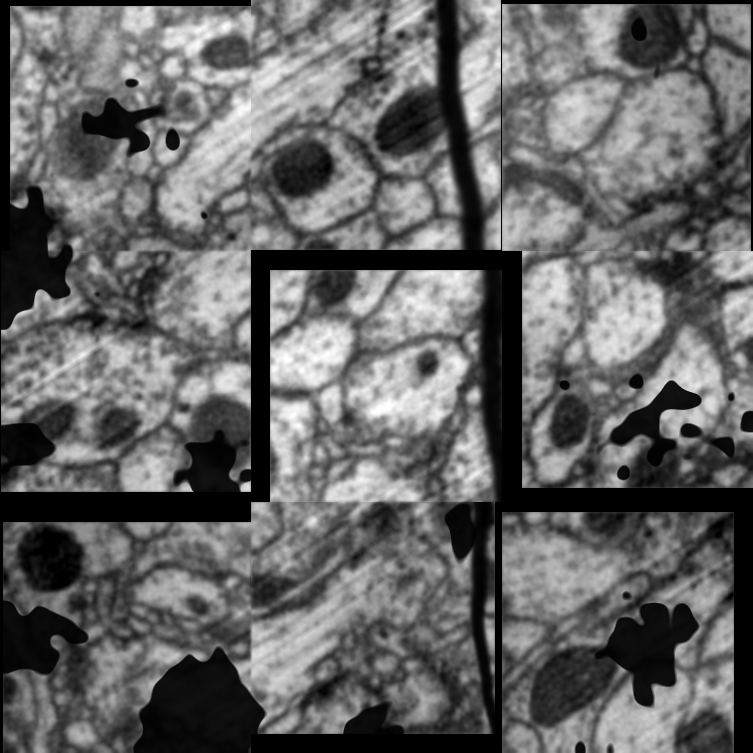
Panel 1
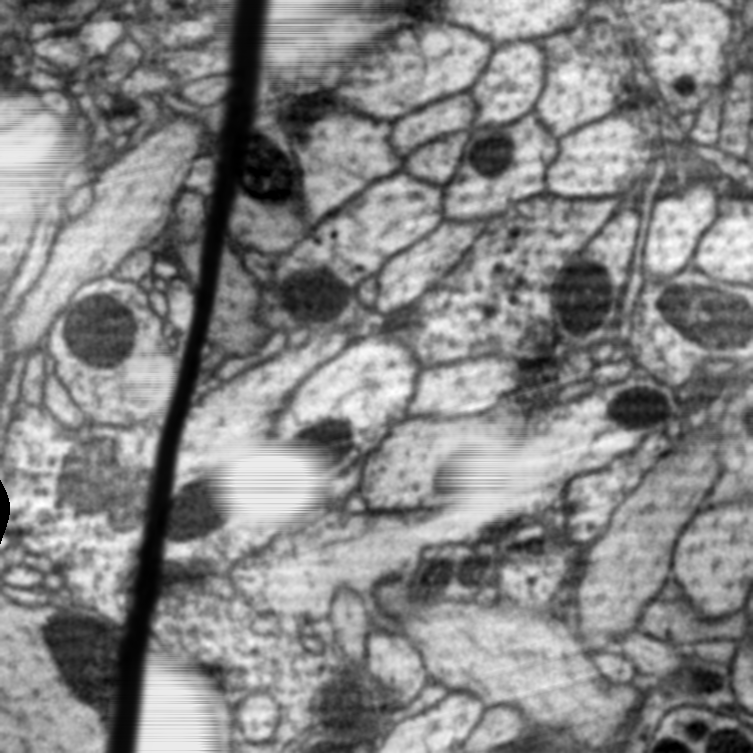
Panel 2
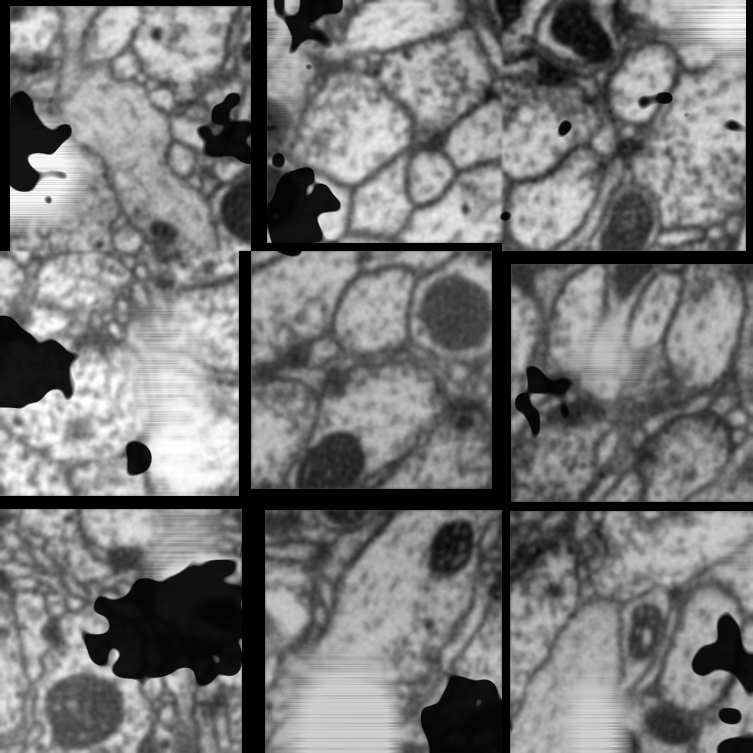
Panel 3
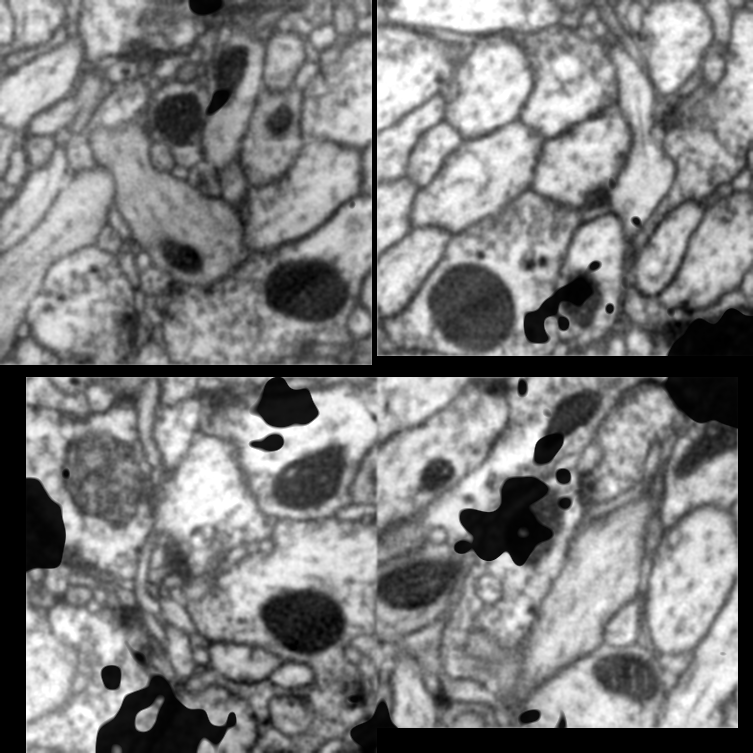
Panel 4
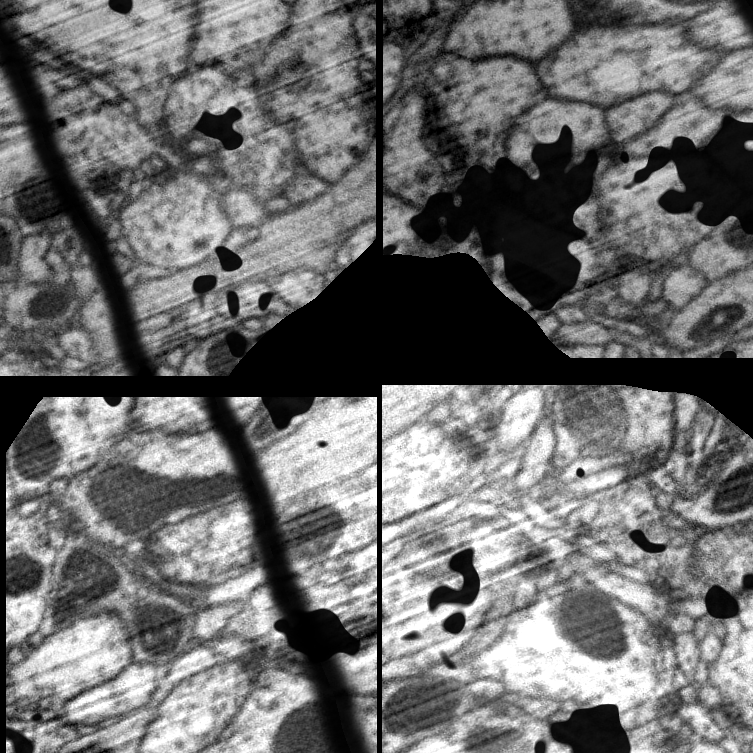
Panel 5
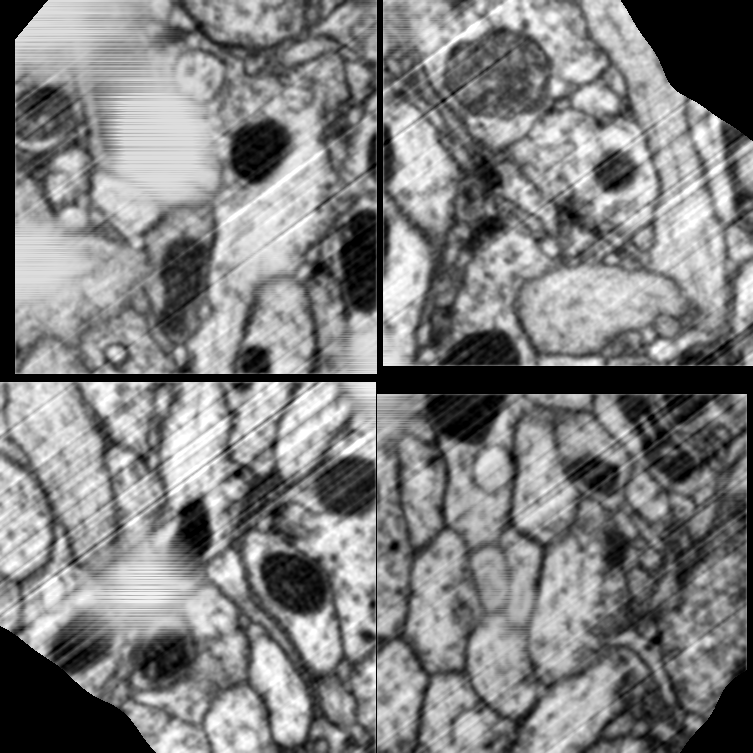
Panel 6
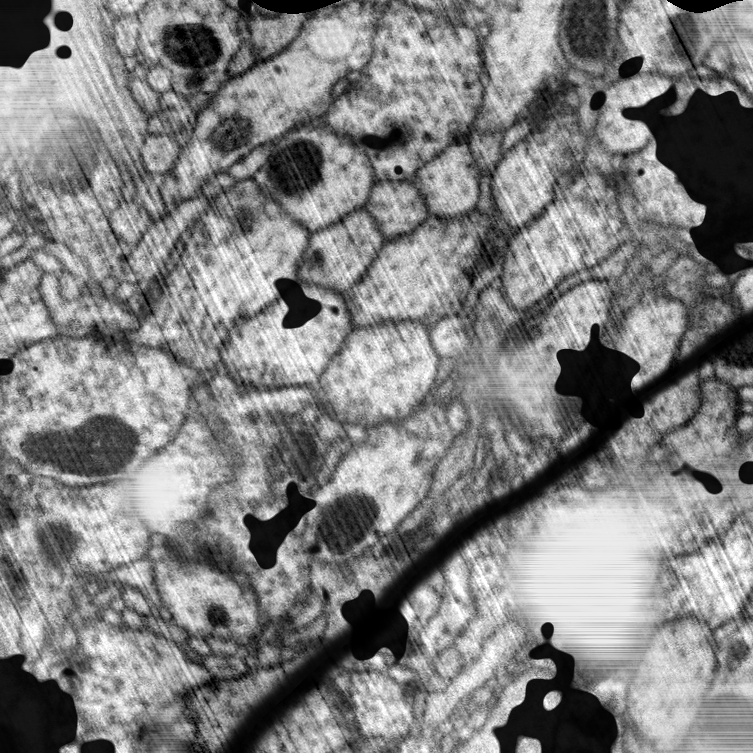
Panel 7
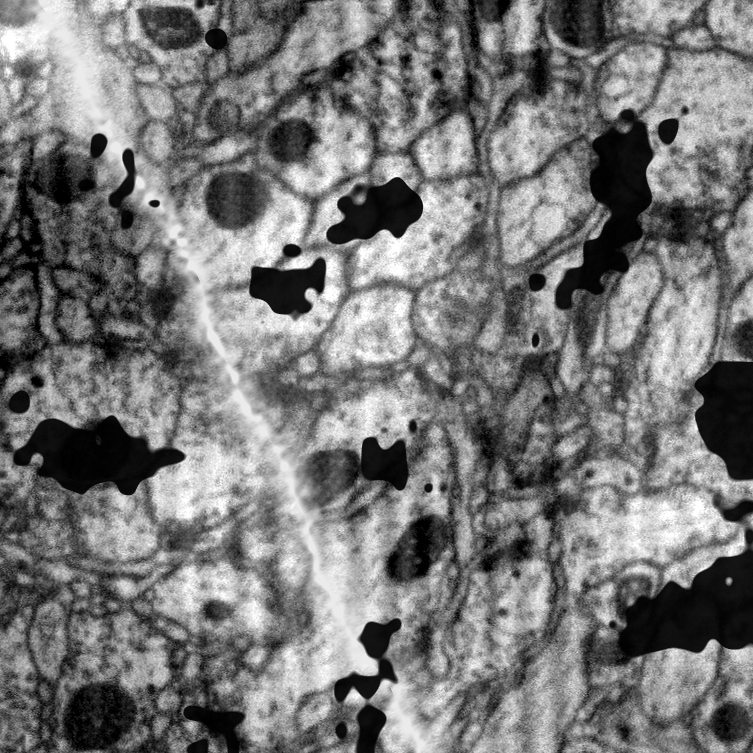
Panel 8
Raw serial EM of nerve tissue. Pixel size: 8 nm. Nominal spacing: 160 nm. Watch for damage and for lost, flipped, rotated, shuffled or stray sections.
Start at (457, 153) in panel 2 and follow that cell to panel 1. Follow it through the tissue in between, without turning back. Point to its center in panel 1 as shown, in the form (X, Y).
(404, 203)

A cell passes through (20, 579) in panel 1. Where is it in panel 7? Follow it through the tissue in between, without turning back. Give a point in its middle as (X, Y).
(58, 530)

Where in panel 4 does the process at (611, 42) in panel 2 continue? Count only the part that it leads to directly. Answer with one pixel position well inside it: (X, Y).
(574, 81)

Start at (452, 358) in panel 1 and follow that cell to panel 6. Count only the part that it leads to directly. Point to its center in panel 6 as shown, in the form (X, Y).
(422, 481)

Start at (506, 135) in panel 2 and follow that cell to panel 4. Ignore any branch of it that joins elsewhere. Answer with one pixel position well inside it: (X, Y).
(480, 176)

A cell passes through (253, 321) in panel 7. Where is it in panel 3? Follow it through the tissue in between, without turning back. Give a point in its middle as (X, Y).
(260, 316)

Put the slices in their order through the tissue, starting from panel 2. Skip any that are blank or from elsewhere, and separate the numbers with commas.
2, 6, 4, 5, 3, 8, 7, 1

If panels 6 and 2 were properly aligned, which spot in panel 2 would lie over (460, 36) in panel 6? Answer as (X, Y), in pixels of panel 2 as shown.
(105, 535)

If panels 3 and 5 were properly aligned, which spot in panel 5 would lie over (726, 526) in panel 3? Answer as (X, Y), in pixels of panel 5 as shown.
(201, 458)

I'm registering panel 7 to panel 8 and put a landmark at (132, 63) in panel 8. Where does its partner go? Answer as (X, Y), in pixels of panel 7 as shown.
(143, 79)

